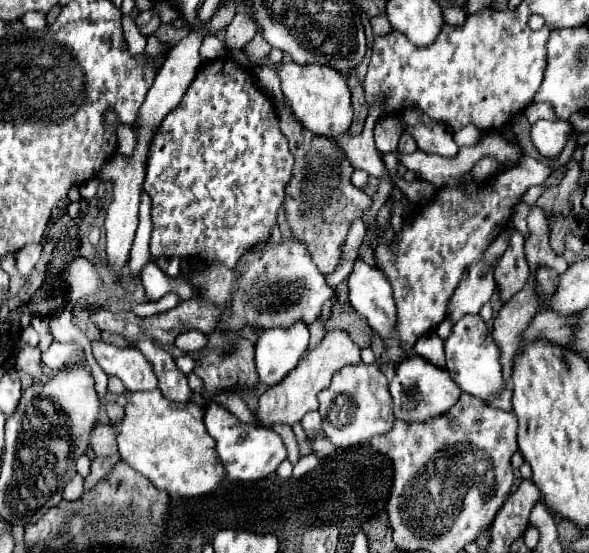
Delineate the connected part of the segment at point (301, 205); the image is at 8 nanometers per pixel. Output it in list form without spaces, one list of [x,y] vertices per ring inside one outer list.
[[[263,66],[255,70],[255,76],[259,82],[259,88],[265,94],[269,94],[279,108],[281,130],[287,136],[291,154],[295,158],[293,180],[287,186],[289,190],[287,190],[287,200],[285,200],[287,220],[291,224],[295,238],[301,240],[301,244],[307,248],[315,266],[327,274],[337,266],[337,260],[341,256],[341,244],[347,238],[347,230],[353,218],[363,218],[363,214],[371,208],[371,198],[363,190],[351,184],[351,174],[355,168],[335,148],[335,140],[315,136],[313,132],[305,130],[301,122],[297,122],[287,110],[281,108],[283,92],[279,86],[277,72],[273,68]]]

